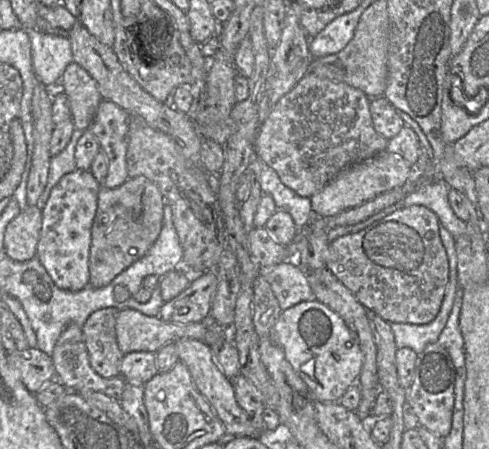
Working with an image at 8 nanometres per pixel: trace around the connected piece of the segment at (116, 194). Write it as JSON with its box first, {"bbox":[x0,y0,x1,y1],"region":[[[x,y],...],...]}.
{"bbox":[90,176,166,286],"region":[[[144,176],[129,178],[113,189],[101,186],[91,233],[90,286],[107,286],[122,271],[147,254],[161,232],[166,204],[158,186]]]}

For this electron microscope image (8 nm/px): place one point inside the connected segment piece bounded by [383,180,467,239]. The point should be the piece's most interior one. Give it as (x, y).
(434, 196)

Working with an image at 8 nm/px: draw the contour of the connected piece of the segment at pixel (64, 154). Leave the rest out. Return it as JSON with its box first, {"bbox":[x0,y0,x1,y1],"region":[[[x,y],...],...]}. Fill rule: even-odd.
{"bbox":[37,129,84,208],"region":[[[75,129],[67,146],[56,156],[51,157],[48,180],[39,197],[37,206],[44,208],[54,186],[67,173],[76,170],[75,149],[78,140],[84,134],[84,130]]]}

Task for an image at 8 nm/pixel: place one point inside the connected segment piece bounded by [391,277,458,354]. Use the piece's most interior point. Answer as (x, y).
(417, 337)

